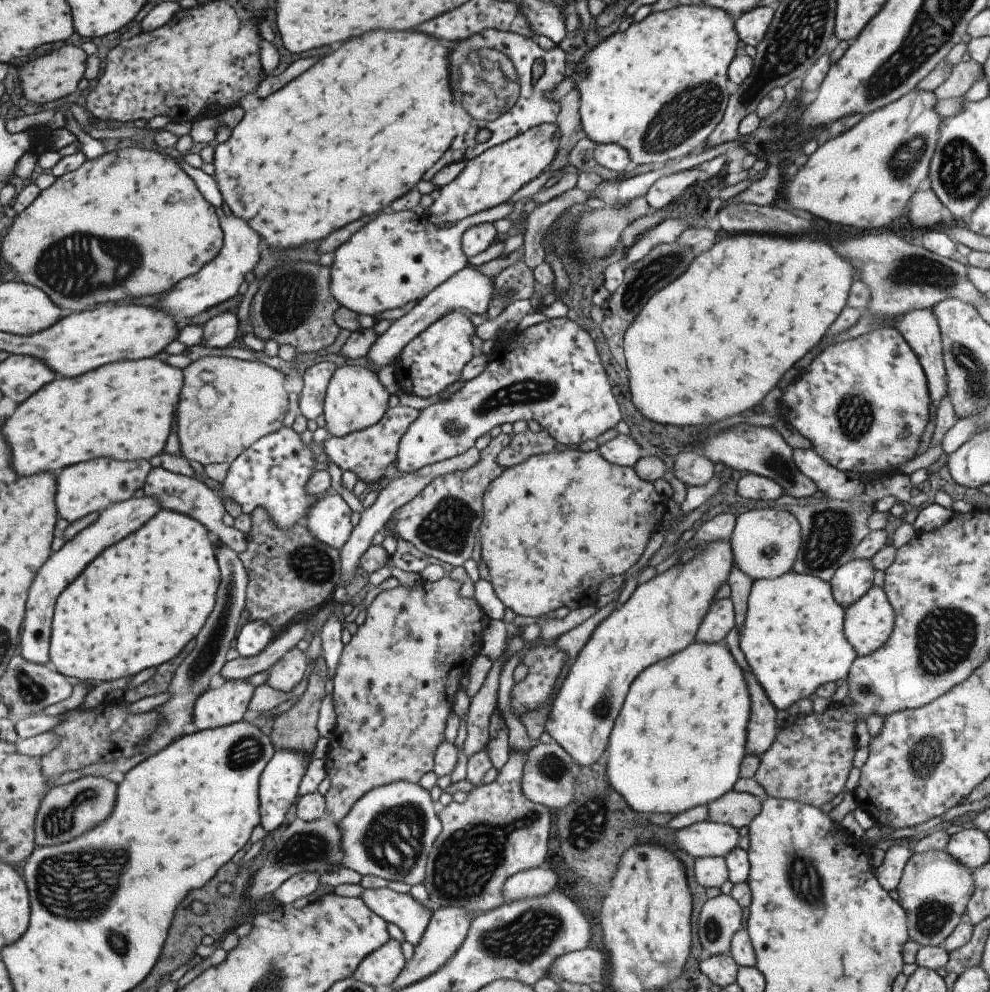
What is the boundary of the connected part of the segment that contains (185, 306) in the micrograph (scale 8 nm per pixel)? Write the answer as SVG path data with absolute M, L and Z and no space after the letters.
M228 214L218 218L222 232L222 244L217 256L205 263L195 274L177 282L171 290L167 291L165 298L159 298L154 306L163 310L169 316L197 316L203 310L217 306L229 298L237 295L237 290L243 280L251 275L252 268L259 258L259 235L253 232L245 220Z

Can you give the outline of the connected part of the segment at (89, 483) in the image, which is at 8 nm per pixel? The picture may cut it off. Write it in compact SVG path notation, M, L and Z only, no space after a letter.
M95 458L65 467L57 474L55 481L55 506L59 517L71 523L87 514L100 513L113 503L123 502L142 488L151 465L148 460L118 461L109 458Z

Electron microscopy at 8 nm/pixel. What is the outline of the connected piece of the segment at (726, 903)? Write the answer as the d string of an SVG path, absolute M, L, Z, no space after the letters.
M719 894L701 906L697 936L706 956L727 954L733 934L741 928L741 907L729 896Z

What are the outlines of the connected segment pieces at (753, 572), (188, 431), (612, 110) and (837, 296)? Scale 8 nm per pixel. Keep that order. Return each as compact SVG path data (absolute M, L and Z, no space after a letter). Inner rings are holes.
M766 506L739 514L729 538L735 566L752 581L777 578L791 571L801 542L797 518L789 511Z
M204 356L181 369L183 386L176 406L181 455L205 464L229 464L259 438L279 430L287 412L284 376L267 364L225 356Z
M693 4L676 6L659 12L650 12L641 22L634 22L623 32L609 33L602 32L603 37L593 44L589 50L574 64L571 78L573 78L574 88L579 94L578 113L580 116L581 130L584 136L596 144L615 143L621 146L631 160L631 166L641 165L662 165L669 161L680 159L686 154L697 150L705 142L705 138L713 132L713 128L719 124L725 110L728 96L725 89L727 84L727 67L735 56L735 46L739 38L734 28L734 19L724 10L719 10L711 6L698 6Z
M722 233L712 243L709 250L703 251L693 258L687 270L679 278L673 279L669 286L664 286L653 296L650 296L645 306L642 306L641 312L633 319L631 326L625 330L622 338L622 350L626 362L631 402L641 416L645 416L647 420L653 420L657 424L701 428L706 428L714 423L726 423L739 419L743 410L758 409L763 396L779 382L779 378L824 337L829 326L835 322L841 309L846 305L848 292L852 285L852 274L855 269L851 267L849 260L835 254L835 250L823 238L809 238L809 236L803 236L803 240L787 238L785 242L787 242L787 246L793 246L791 250L787 246L781 246L781 244L777 246L775 240L777 238L773 238L773 236L757 236L757 234L727 235ZM783 258L785 258L785 270L775 272L781 266Z

